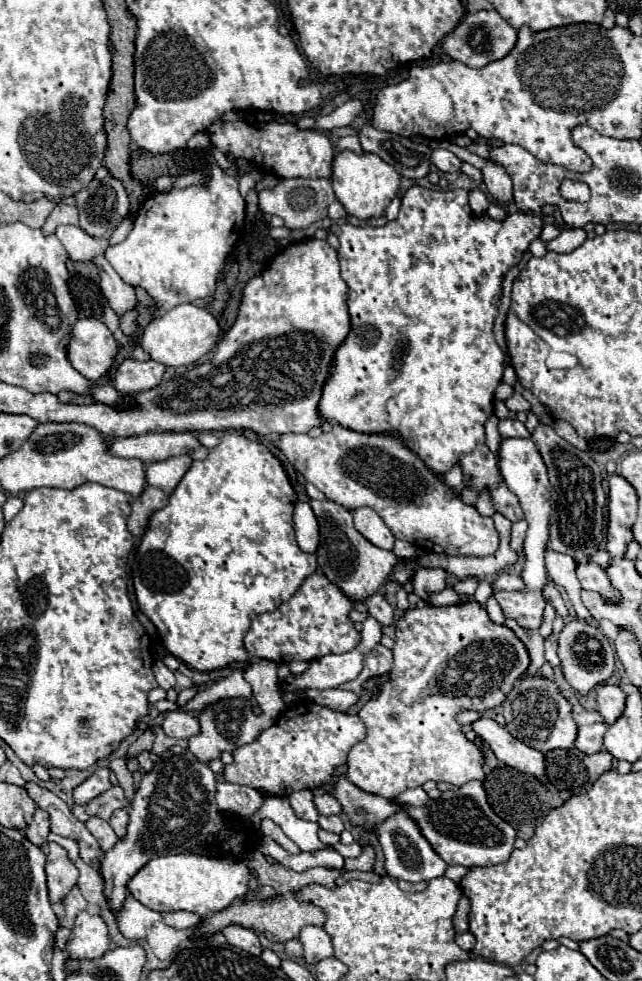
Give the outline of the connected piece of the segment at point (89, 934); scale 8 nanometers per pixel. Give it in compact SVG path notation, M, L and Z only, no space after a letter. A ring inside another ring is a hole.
M87 910L77 914L75 926L67 940L67 954L71 958L101 958L109 950L109 934L99 914L91 916Z

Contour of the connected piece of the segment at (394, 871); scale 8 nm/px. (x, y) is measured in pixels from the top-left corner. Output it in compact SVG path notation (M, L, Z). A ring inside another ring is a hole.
M403 810L391 814L387 820L377 824L377 838L379 838L379 844L385 854L385 870L395 880L429 882L433 878L443 876L443 872L447 870L447 864L431 848L431 844L427 844L427 838L419 832L419 826L415 824L415 820L411 820L411 816L407 816L407 812L403 812Z

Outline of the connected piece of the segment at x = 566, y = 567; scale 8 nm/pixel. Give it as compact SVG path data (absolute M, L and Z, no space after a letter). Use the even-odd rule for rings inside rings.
M547 549L545 552L545 565L548 573L548 577L558 586L563 586L573 602L573 608L577 612L577 618L583 618L583 620L591 620L591 614L589 610L585 608L585 604L581 602L581 584L577 580L577 574L575 574L575 562L573 558L565 556L565 554L559 554Z

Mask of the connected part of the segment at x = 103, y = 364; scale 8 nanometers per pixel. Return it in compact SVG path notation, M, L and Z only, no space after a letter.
M79 318L71 328L67 358L87 380L95 382L109 372L117 354L117 342L109 328L95 318Z

